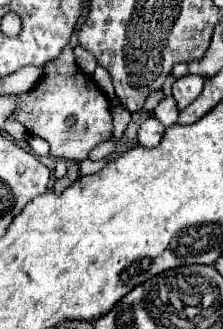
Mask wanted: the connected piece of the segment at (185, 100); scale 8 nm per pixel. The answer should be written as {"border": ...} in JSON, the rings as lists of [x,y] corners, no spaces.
{"border":[[[185,75],[181,79],[175,81],[173,85],[173,97],[177,101],[177,107],[183,111],[189,103],[195,101],[195,97],[199,97],[199,93],[203,91],[203,77],[199,75]]]}

